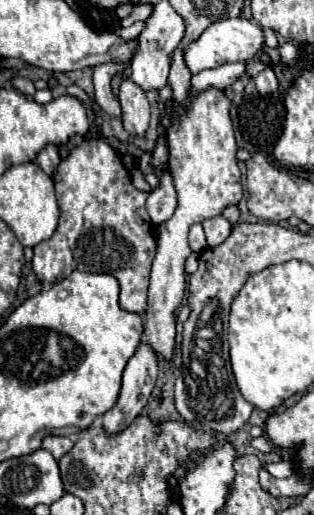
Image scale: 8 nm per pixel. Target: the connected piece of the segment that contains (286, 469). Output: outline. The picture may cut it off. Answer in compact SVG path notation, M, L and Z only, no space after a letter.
M281 460L281 462L275 462L275 464L265 464L265 470L275 478L289 478L289 476L295 474L295 468L289 460Z

